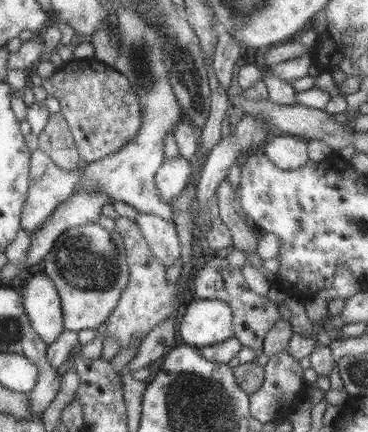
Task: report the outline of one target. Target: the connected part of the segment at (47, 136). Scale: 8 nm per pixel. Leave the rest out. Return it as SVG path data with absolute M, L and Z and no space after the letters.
M63 112L52 115L46 131L39 137L39 151L50 155L64 170L73 171L86 166L81 159L72 126Z

